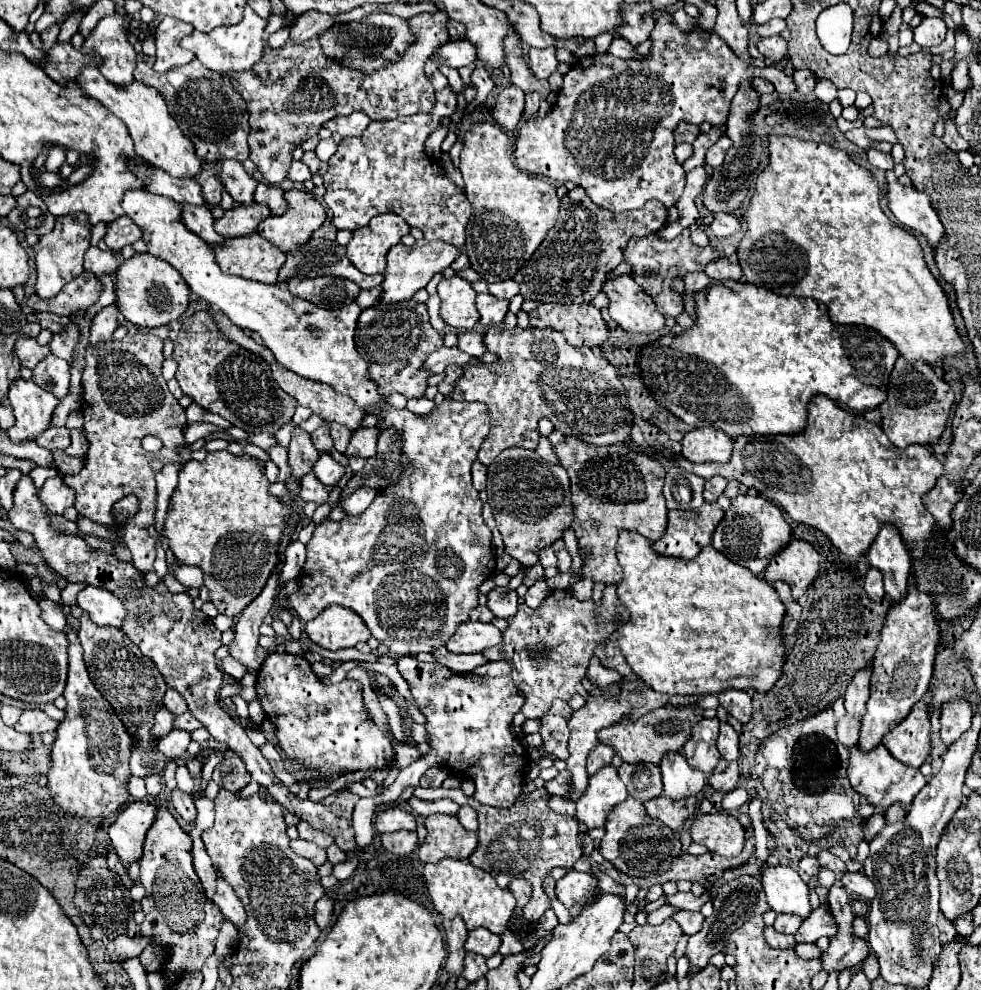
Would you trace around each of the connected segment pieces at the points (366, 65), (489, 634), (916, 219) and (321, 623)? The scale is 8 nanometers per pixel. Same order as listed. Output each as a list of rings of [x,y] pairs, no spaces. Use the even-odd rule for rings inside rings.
[[[372,13],[364,17],[360,23],[336,23],[330,27],[330,31],[322,33],[318,39],[322,43],[322,49],[328,57],[342,61],[348,67],[354,67],[364,73],[372,73],[374,69],[382,67],[386,59],[398,59],[406,45],[410,45],[410,31],[406,25],[406,19],[390,15],[390,13]]]
[[[466,621],[460,623],[456,635],[446,643],[446,649],[452,653],[480,653],[488,647],[494,647],[502,641],[502,633],[492,623]]]
[[[886,171],[888,207],[900,223],[922,233],[930,247],[938,247],[946,239],[944,225],[934,211],[930,197],[914,186],[903,186],[896,181],[894,171]]]
[[[326,607],[322,615],[306,623],[308,637],[330,651],[354,647],[360,641],[370,639],[370,631],[358,613],[344,607]]]

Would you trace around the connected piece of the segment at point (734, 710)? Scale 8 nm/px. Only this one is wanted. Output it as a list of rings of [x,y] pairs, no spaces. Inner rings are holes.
[[[720,691],[718,695],[720,705],[732,715],[736,717],[740,723],[746,723],[752,715],[752,699],[748,695],[748,691]]]

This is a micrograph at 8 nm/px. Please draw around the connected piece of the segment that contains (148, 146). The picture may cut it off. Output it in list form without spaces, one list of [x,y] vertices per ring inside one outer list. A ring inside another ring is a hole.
[[[92,63],[86,65],[78,73],[76,83],[86,97],[100,101],[110,113],[114,113],[116,117],[120,117],[124,121],[124,125],[128,127],[128,133],[134,141],[134,149],[136,149],[138,157],[142,157],[146,163],[160,167],[174,177],[194,179],[200,173],[202,161],[196,157],[192,141],[188,137],[184,137],[178,123],[170,117],[164,97],[154,87],[144,85],[136,79],[134,79],[134,83],[130,83],[130,87],[114,87],[114,83],[110,83]]]

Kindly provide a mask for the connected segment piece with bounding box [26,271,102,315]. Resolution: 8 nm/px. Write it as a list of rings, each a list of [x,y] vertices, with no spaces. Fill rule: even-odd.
[[[84,271],[78,279],[66,285],[52,299],[40,299],[38,295],[32,295],[28,297],[26,305],[34,311],[52,311],[56,315],[70,315],[76,309],[88,309],[92,303],[96,303],[100,289],[102,285],[96,279],[96,275],[90,275],[90,271]]]

